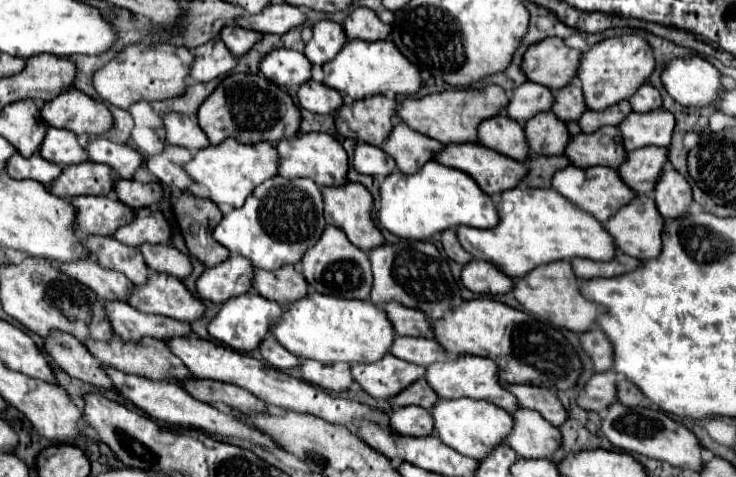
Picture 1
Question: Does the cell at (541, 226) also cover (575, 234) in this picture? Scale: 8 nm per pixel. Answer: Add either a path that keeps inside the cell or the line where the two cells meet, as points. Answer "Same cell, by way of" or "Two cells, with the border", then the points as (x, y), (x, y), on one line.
Same cell, by way of (549, 234)

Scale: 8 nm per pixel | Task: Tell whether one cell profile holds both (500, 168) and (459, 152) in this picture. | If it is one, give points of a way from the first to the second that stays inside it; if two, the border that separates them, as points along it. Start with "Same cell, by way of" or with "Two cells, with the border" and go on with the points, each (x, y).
Same cell, by way of (481, 169)

